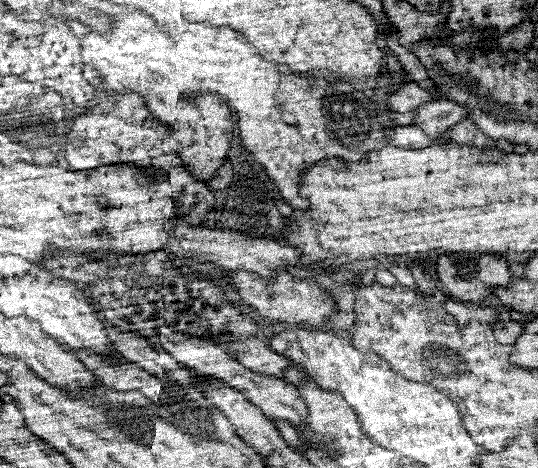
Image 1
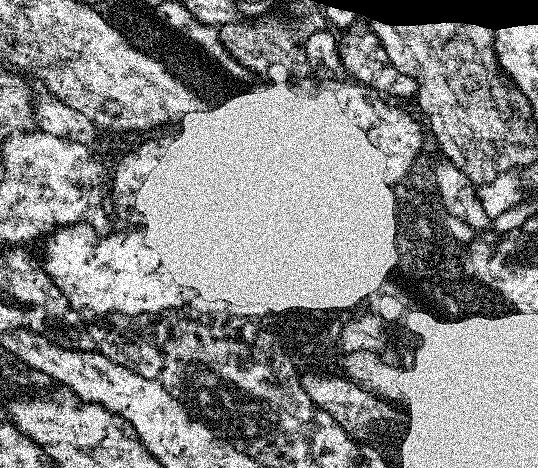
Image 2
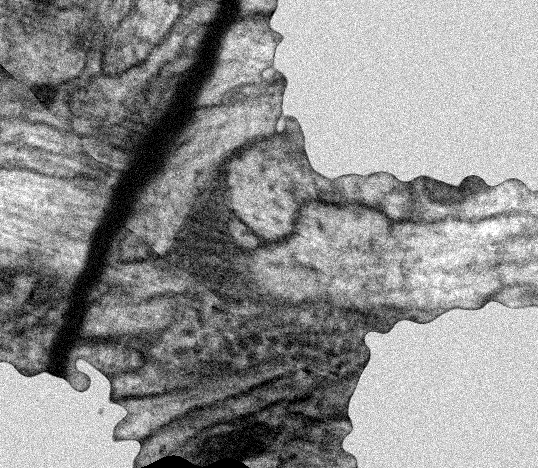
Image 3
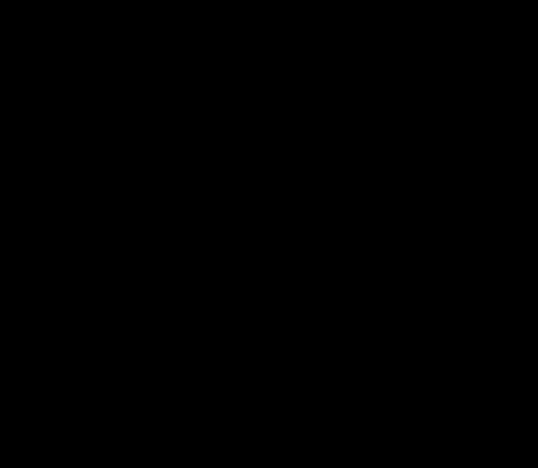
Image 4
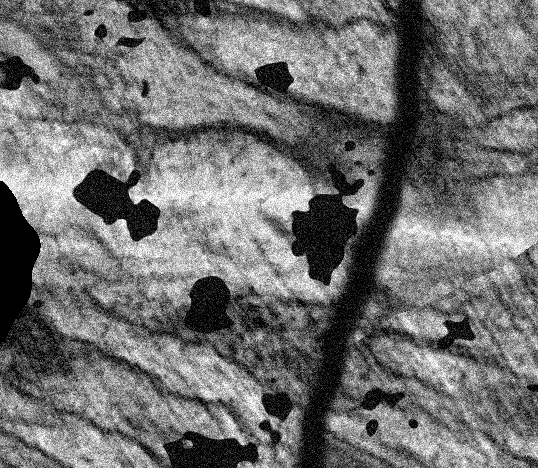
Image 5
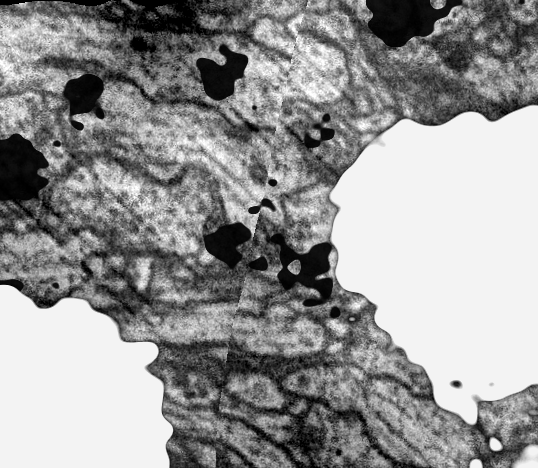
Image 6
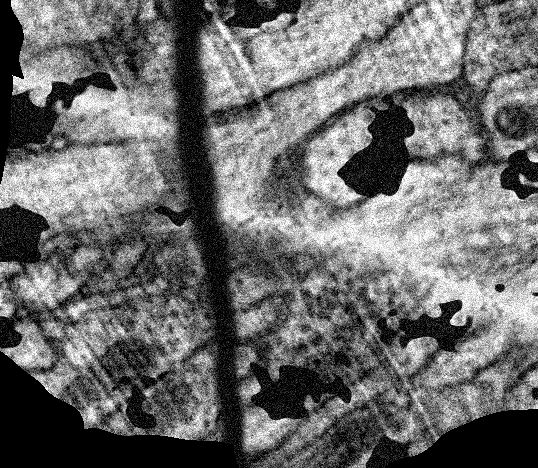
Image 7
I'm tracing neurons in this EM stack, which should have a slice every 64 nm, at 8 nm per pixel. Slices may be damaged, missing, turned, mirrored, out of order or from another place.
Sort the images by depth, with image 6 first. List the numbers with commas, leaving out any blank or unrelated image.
6, 1, 3, 7, 5, 2

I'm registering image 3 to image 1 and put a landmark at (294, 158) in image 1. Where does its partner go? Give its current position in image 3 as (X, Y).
(162, 203)

